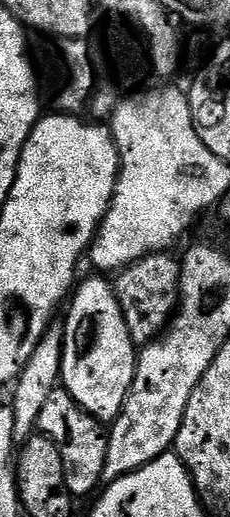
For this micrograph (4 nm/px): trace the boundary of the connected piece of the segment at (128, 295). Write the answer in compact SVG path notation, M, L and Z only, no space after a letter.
M174 254L150 255L114 276L115 296L123 310L129 337L136 345L155 342L166 332L169 322L177 310L179 301L179 269L181 266Z

